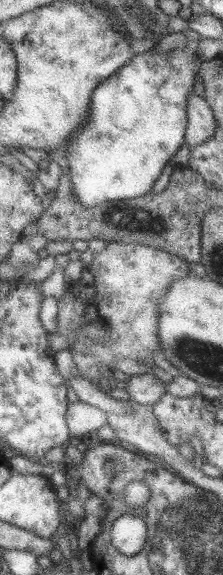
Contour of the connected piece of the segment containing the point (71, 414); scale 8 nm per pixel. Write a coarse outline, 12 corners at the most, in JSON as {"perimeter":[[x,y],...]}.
{"perimeter":[[86,402],[69,403],[70,436],[90,436],[107,413]]}

